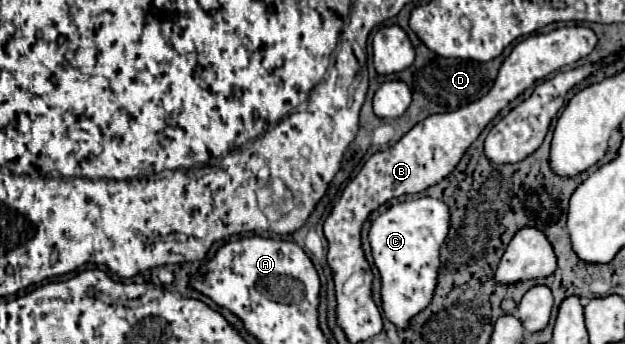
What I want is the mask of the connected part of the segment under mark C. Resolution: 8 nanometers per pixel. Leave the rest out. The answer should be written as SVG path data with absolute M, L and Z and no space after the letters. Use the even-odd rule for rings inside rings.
M419 197L397 203L379 215L369 229L373 259L381 271L383 311L397 327L407 327L409 319L429 305L437 283L439 247L449 231L449 209L443 201Z

